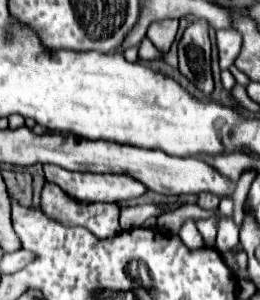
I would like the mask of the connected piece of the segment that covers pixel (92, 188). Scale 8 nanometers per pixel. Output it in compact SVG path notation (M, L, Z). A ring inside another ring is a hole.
M44 164L46 180L60 186L68 196L80 202L126 202L140 198L148 188L126 174L86 174L70 172L60 166Z

